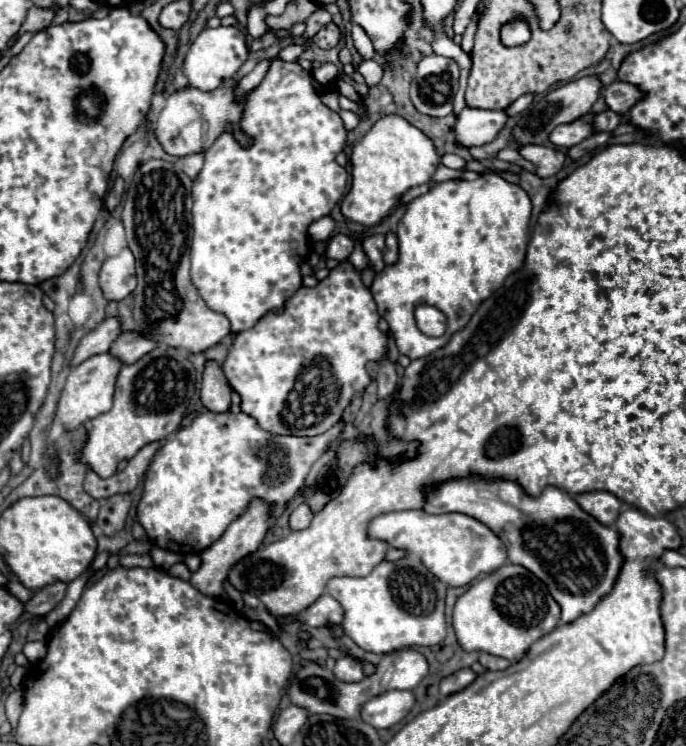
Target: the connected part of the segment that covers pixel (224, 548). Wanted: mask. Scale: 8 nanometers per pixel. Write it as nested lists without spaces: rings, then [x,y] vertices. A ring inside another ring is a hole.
[[[260,498],[252,500],[248,504],[248,508],[244,510],[242,516],[238,516],[228,528],[226,532],[220,536],[220,540],[216,540],[208,550],[204,550],[200,556],[202,556],[202,566],[198,572],[192,574],[190,582],[192,586],[196,586],[196,590],[200,590],[202,594],[208,594],[208,596],[214,596],[214,598],[220,598],[224,596],[224,590],[222,590],[222,582],[226,580],[228,576],[228,570],[244,556],[252,554],[258,550],[258,546],[262,544],[266,532],[274,526],[276,518],[274,518],[274,512],[272,512],[272,506]]]

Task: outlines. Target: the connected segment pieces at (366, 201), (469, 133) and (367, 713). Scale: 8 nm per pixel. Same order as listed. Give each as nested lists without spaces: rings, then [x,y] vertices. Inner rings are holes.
[[[398,114],[380,118],[354,146],[352,156],[352,190],[342,200],[342,214],[364,226],[378,226],[400,204],[402,194],[414,186],[430,182],[440,164],[434,142],[416,126]]]
[[[464,108],[456,118],[456,126],[454,126],[456,142],[466,148],[492,142],[506,124],[506,120],[508,116],[502,110]]]
[[[390,690],[364,702],[360,708],[360,720],[376,730],[390,728],[408,714],[412,704],[414,694],[410,690]]]

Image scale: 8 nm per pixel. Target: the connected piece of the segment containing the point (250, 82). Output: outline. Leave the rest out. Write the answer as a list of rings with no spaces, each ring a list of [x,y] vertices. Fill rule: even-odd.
[[[270,60],[258,62],[258,66],[256,66],[250,74],[246,74],[246,76],[236,84],[236,88],[234,88],[236,102],[240,102],[240,100],[246,96],[246,92],[254,90],[254,88],[262,82],[262,78],[264,78],[264,74],[266,74],[266,70],[268,70],[268,64],[270,64]]]

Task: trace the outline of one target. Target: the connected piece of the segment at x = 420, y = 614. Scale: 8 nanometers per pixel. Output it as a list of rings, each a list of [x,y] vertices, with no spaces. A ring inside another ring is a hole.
[[[416,558],[382,562],[366,578],[330,578],[326,590],[344,610],[344,634],[366,652],[388,654],[400,648],[434,646],[446,636],[444,598],[448,586],[436,582]]]

